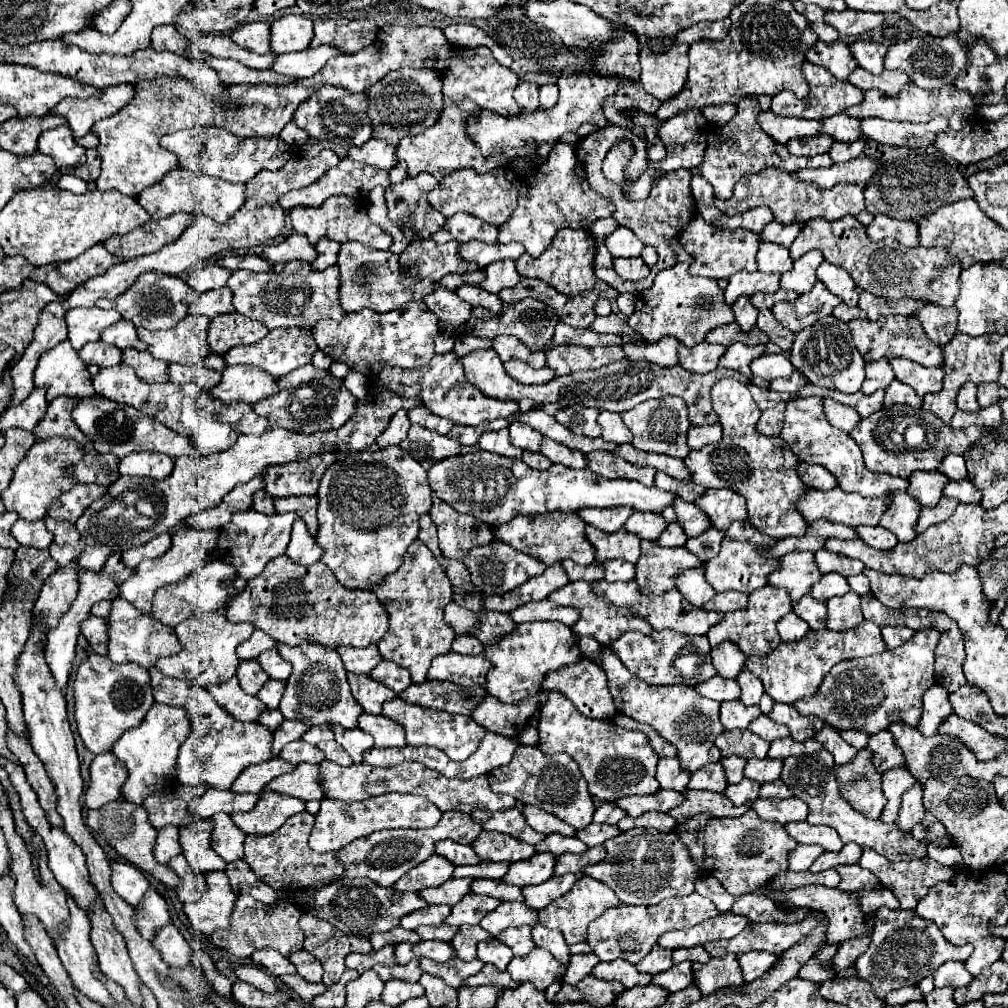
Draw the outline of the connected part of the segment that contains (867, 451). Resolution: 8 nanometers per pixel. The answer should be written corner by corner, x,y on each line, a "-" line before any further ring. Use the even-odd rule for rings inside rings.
911,406
881,408
879,412
871,414
869,418
863,418
851,430
853,440
859,444
859,448
863,452
865,466
871,472
875,472
875,474
893,474
893,476
901,476
901,478
909,478
917,470
937,470
943,456
947,456
951,452
957,452
957,454
963,456
965,452
969,452
973,448
973,444
979,444
979,438
983,438
987,434
991,438
995,438
995,430
981,428
981,426
969,426
969,428
963,428
963,430
955,430
955,428
943,424
935,414
925,412
925,410
917,410
917,408
911,408
-
911,424
921,424
927,430
925,444
913,448
913,446
909,446
905,442
903,432

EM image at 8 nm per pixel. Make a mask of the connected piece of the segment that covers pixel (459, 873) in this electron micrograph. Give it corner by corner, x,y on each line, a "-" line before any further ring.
479,862
477,866
455,866
455,878
493,878
501,880
507,872
507,862

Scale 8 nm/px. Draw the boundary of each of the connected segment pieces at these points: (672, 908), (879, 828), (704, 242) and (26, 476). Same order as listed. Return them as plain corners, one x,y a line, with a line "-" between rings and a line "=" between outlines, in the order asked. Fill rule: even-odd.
697,892
689,896
677,896
677,898
667,898
655,906
629,906
629,904
619,904
611,910
607,910
603,916
599,916
595,922
589,924
589,936
587,944
591,946
593,954
599,956
603,962
611,962
617,958
623,958
631,964
637,964
643,956
649,954
657,938
669,930
687,930
693,928
695,924
701,924
705,920
711,920
719,914
715,904
=
819,750
813,754
805,754
805,756
789,756
783,760
783,772
781,772
781,780
789,786
789,790
793,792
793,796
807,800
807,806
811,808
807,822
809,824
825,824
831,826
839,832
843,844
855,842
863,848
873,848
879,854
883,854
885,858
897,862
897,860
915,860
915,858
923,858
925,856
925,844
917,842
911,834
903,834
899,832
899,828
887,826
881,820
867,820
863,814
851,810
851,806
841,798
839,794
839,786
835,780
835,762
833,756
827,750
=
697,214
693,216
687,230
683,232
681,240
683,240
683,248
693,256
693,264
689,272
695,276
707,276
713,280
721,280
721,278
731,278
735,272
741,272
741,270
749,270
749,272
757,270
755,254
759,250
759,240
757,240
757,234
747,232
743,228
721,230
721,228
707,224
=
63,438
35,442
31,446
31,452
27,452
27,456
15,468
13,480
7,486
7,490
1,492
1,500
3,500
5,508
11,512
17,512
27,522
35,522
39,518
45,518
47,508
59,496
59,492
65,492
65,488
73,486
73,478
65,474
63,466
73,464
75,458
77,458
77,462
81,460
83,450
77,446
77,452
75,452
75,446
77,444
73,440
63,440

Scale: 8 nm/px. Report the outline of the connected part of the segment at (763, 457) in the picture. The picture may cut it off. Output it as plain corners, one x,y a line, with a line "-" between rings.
723,378
711,390
713,408
723,426
723,438
701,450
693,450
687,458
691,482
703,488
731,488
747,500
749,522
763,534
779,540
787,536
803,536
809,522
795,510
797,498
805,492
797,478
797,456
779,436
763,436
755,430
759,406
751,398
747,386
739,380

